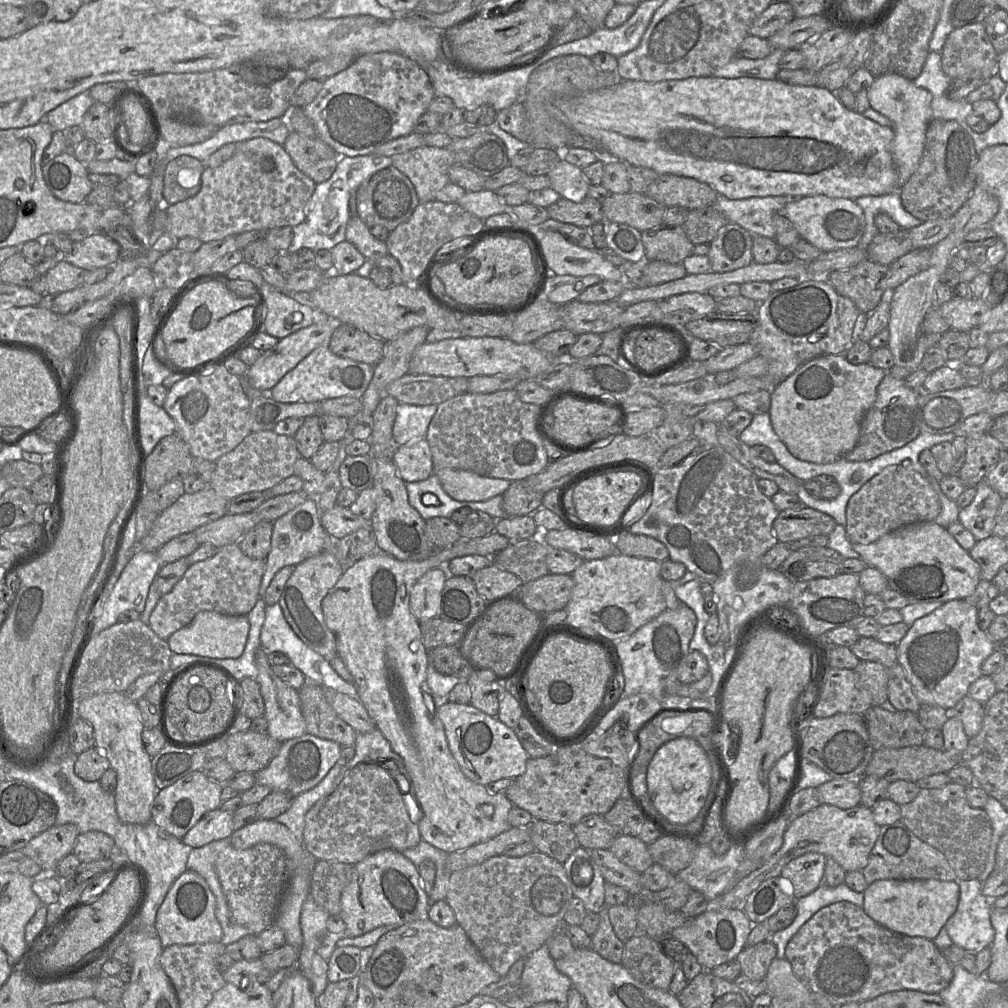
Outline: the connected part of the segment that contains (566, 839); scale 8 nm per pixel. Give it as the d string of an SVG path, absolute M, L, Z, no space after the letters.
M533 820L529 829L535 850L562 864L580 847L573 826L568 824Z

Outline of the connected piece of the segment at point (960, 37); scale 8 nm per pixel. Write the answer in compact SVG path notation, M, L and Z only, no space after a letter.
M983 22L955 28L947 37L941 51L942 68L952 80L983 79L983 82L998 74L999 54L987 35Z

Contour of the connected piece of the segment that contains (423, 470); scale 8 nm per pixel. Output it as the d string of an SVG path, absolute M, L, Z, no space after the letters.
M425 438L398 447L393 462L405 483L426 480L434 473L431 450Z

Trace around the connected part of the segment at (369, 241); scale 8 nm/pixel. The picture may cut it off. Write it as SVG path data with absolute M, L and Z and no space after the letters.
M352 216L349 219L345 241L353 244L368 261L376 262L389 254L386 243L373 237L359 216Z

